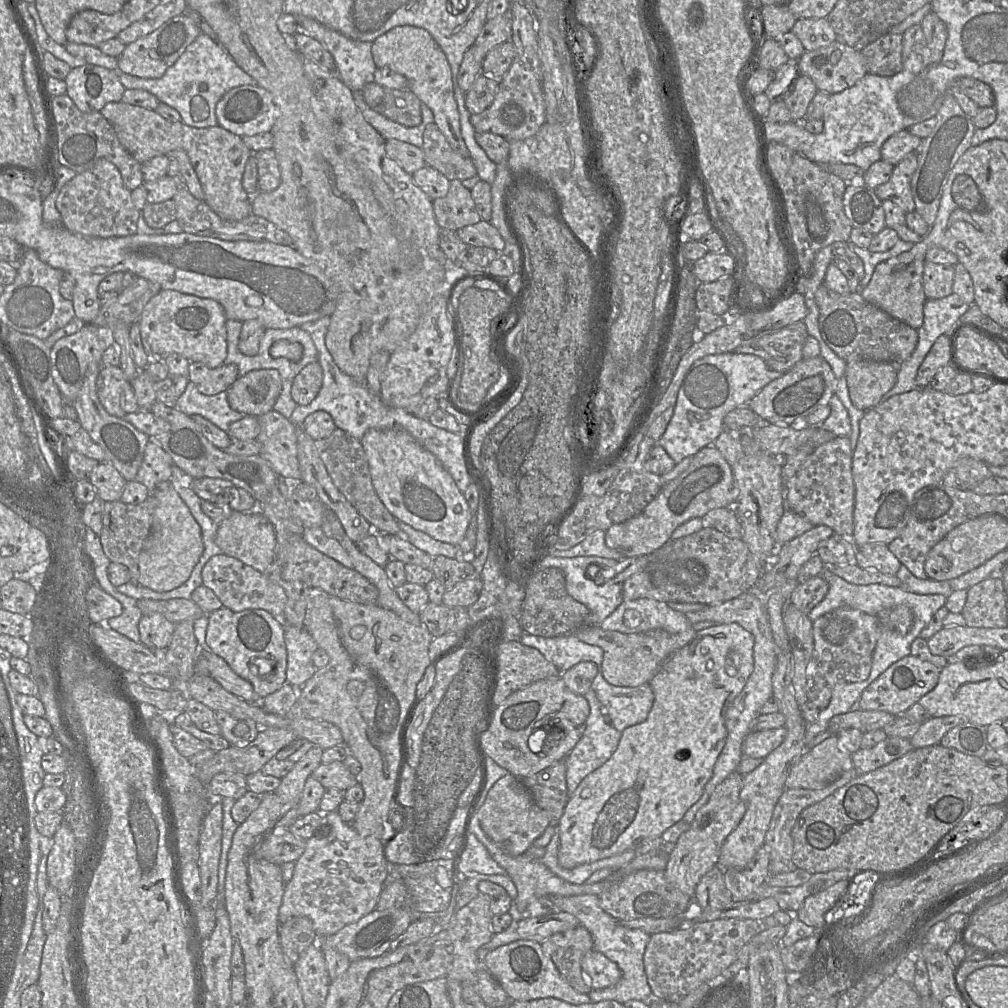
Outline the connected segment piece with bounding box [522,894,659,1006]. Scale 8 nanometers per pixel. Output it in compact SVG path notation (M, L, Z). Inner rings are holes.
M591 894L569 897L544 896L539 901L532 901L529 904L526 914L522 915L522 919L542 917L561 911L575 916L580 924L591 933L593 950L616 963L621 971L621 979L616 985L603 990L591 989L588 993L591 1003L616 1001L624 1004L627 1001L638 1000L649 1006L652 1001L659 999L652 993L644 969L643 958L650 940L649 934L639 929L629 929L623 926L619 920L613 918L600 907L599 897Z

